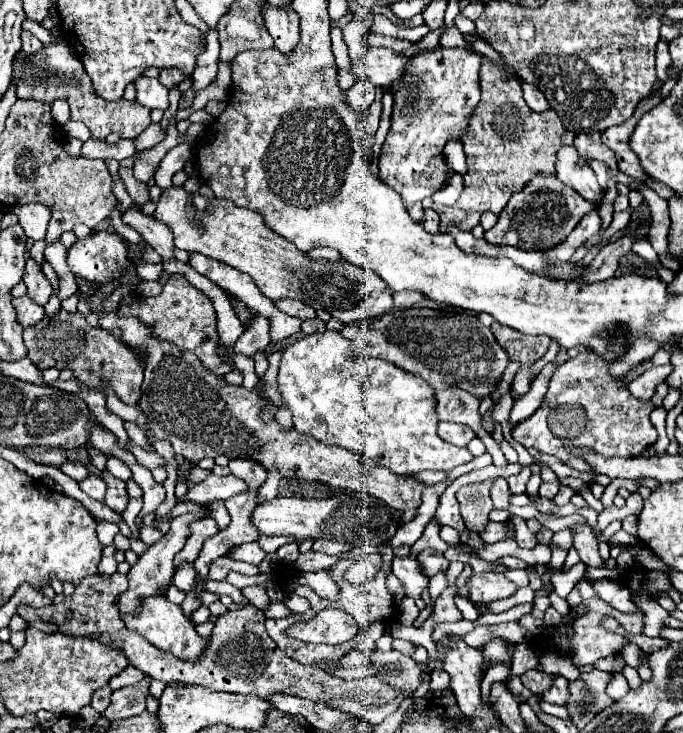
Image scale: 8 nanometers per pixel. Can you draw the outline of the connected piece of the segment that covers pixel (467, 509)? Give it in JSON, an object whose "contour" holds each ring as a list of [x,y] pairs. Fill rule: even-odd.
{"contour":[[[486,479],[482,483],[470,483],[462,489],[458,489],[456,499],[460,503],[460,513],[462,519],[466,523],[466,529],[482,533],[486,529],[486,525],[490,523],[490,511],[492,507],[492,499],[490,499],[490,487],[492,487],[492,479]]]}

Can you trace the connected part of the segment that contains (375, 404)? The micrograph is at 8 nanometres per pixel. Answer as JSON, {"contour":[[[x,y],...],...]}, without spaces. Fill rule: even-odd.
{"contour":[[[338,331],[314,333],[288,345],[282,353],[278,371],[278,389],[292,411],[294,429],[300,435],[314,437],[324,445],[336,445],[358,453],[366,463],[386,465],[394,473],[420,473],[424,469],[450,471],[458,465],[472,461],[472,453],[466,447],[456,447],[442,441],[436,433],[436,397],[434,389],[384,359],[364,357],[350,349],[350,341]]]}

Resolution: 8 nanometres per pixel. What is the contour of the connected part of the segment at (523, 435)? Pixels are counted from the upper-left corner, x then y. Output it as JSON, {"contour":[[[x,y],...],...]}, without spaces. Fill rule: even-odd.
{"contour":[[[628,327],[602,331],[600,335],[610,341],[608,353],[592,355],[592,351],[584,351],[560,365],[550,381],[540,409],[512,429],[514,441],[526,449],[534,447],[542,453],[550,453],[560,461],[568,461],[572,457],[570,449],[574,447],[590,449],[604,457],[630,457],[640,455],[644,449],[656,443],[658,431],[650,421],[654,405],[650,401],[634,399],[609,370],[615,361],[621,360],[628,352]]]}

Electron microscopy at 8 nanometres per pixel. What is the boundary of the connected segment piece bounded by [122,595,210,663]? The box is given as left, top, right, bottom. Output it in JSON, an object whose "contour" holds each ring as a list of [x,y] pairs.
{"contour":[[[164,595],[154,597],[154,599],[146,599],[146,607],[142,607],[142,615],[130,617],[130,615],[122,615],[124,623],[128,629],[140,633],[148,643],[152,643],[154,647],[168,651],[172,655],[176,655],[182,661],[190,661],[190,663],[198,663],[210,643],[210,637],[200,637],[196,633],[196,627],[192,625],[192,621],[184,615],[182,607],[176,603],[170,603]]]}

